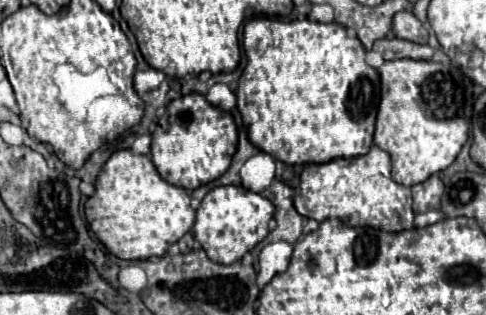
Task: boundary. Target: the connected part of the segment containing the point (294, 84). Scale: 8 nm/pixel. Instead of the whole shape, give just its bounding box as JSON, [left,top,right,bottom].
[238,19,380,165]

